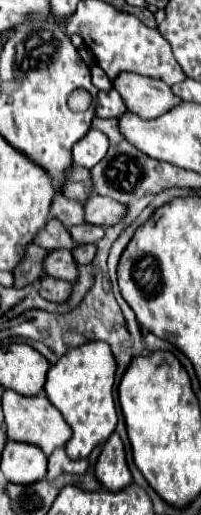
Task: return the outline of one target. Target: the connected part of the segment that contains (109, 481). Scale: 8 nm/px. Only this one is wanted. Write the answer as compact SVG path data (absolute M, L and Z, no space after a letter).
M113 433L107 439L107 443L93 467L93 473L95 473L97 481L109 491L119 491L133 481L131 473L127 469L127 463L125 463L125 449L123 449L123 443L117 433Z

